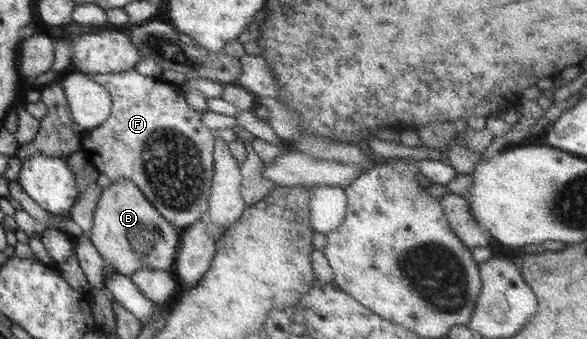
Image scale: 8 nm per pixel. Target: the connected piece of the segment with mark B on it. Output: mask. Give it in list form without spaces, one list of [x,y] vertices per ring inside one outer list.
[[[121,179],[102,188],[97,211],[92,213],[93,226],[88,236],[105,263],[115,267],[115,271],[123,276],[131,276],[142,268],[162,269],[171,271],[179,252],[181,242],[181,230],[170,225],[158,210],[142,195],[142,192],[129,179]]]

